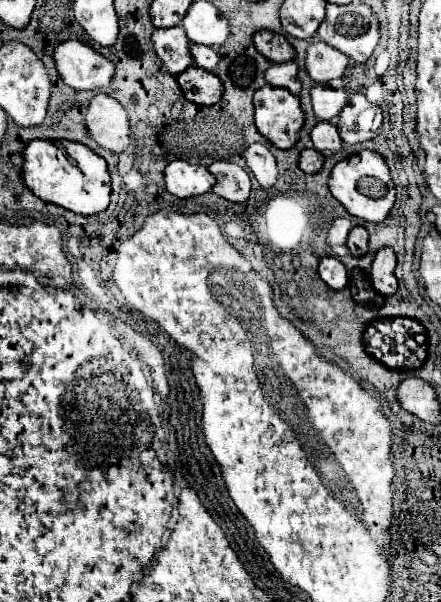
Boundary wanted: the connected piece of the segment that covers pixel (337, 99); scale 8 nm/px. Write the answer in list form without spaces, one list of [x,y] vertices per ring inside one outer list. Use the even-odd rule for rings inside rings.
[[[317,84],[311,90],[311,102],[315,116],[319,120],[331,122],[337,118],[337,112],[341,112],[341,108],[345,108],[345,104],[349,102],[349,94],[345,88],[331,88],[327,84]]]

